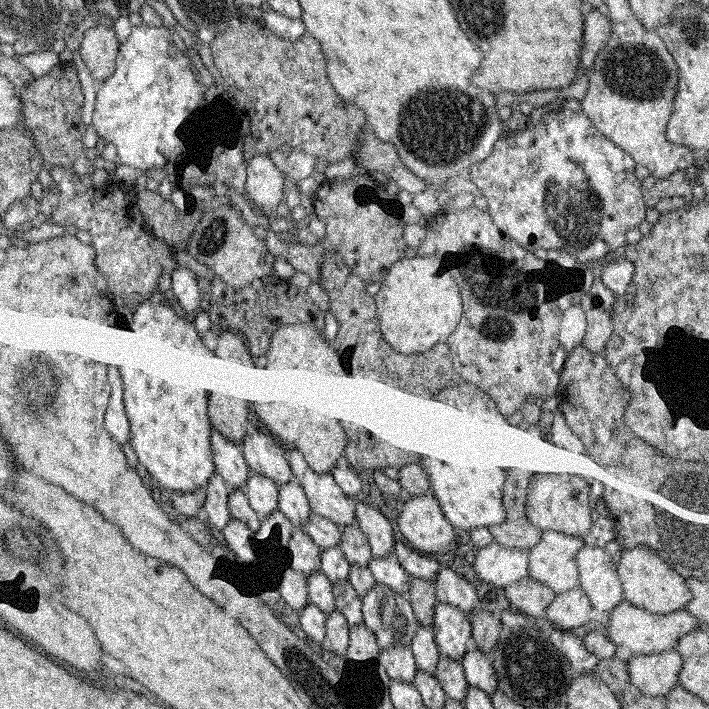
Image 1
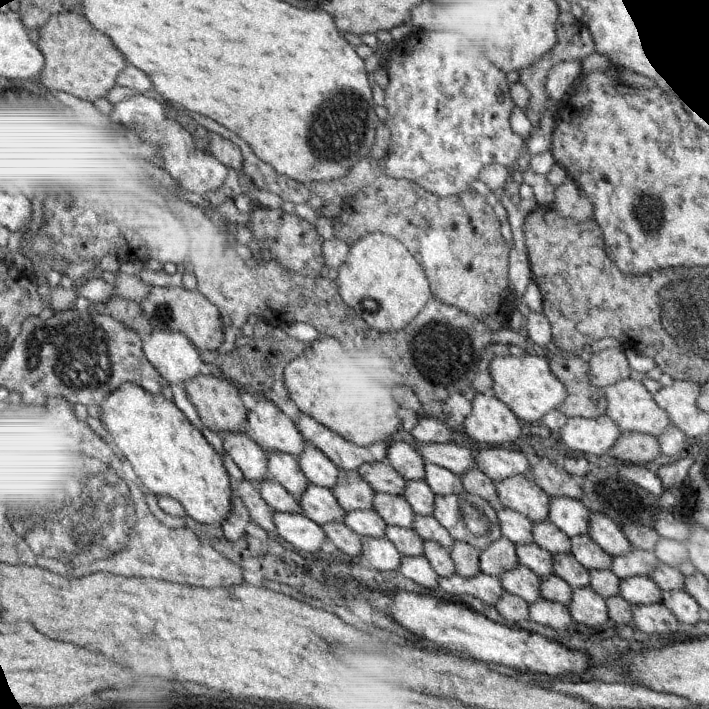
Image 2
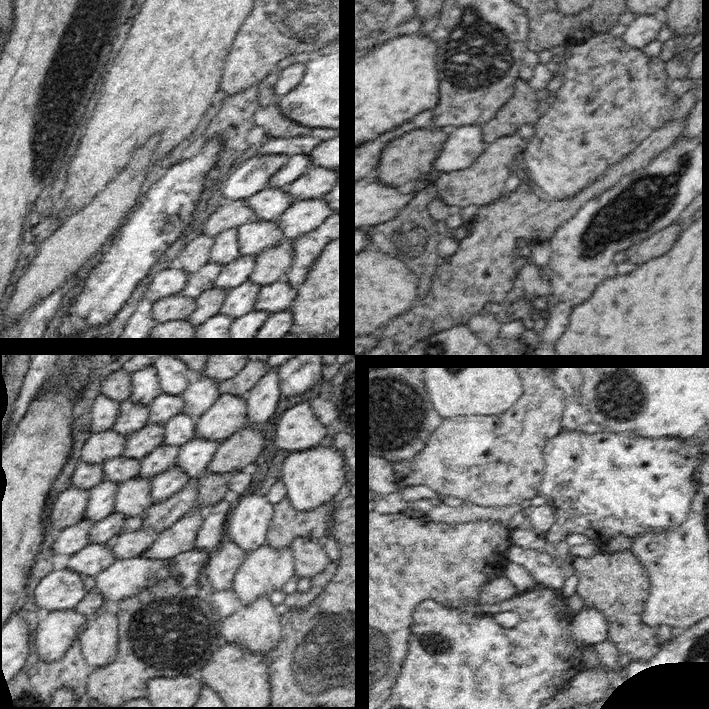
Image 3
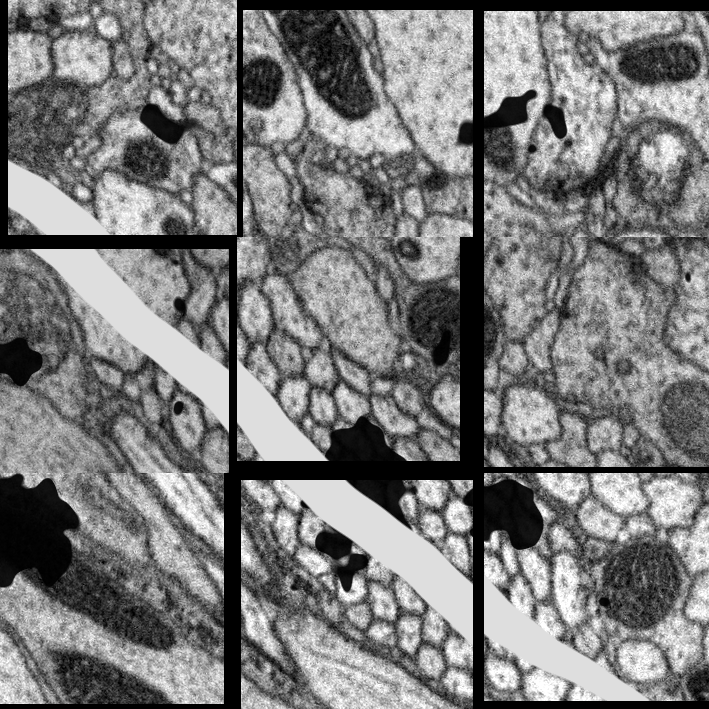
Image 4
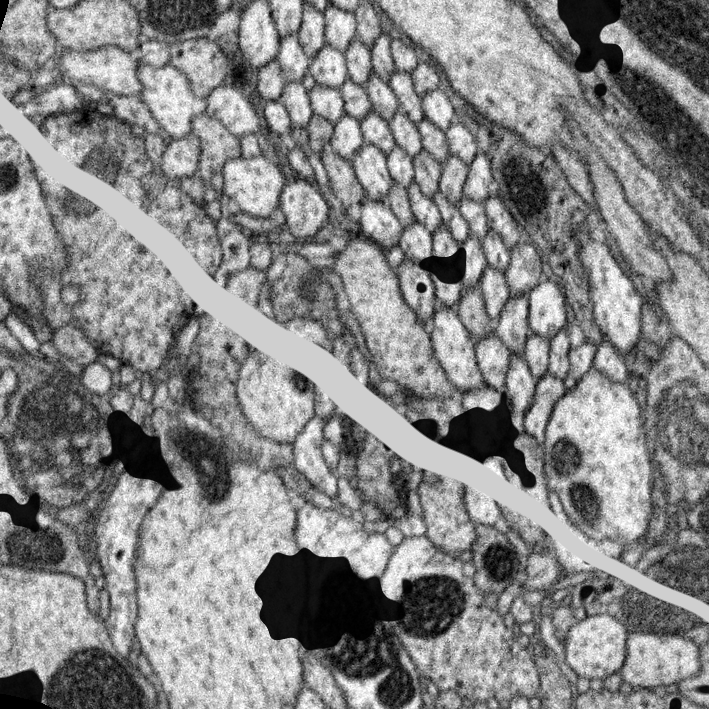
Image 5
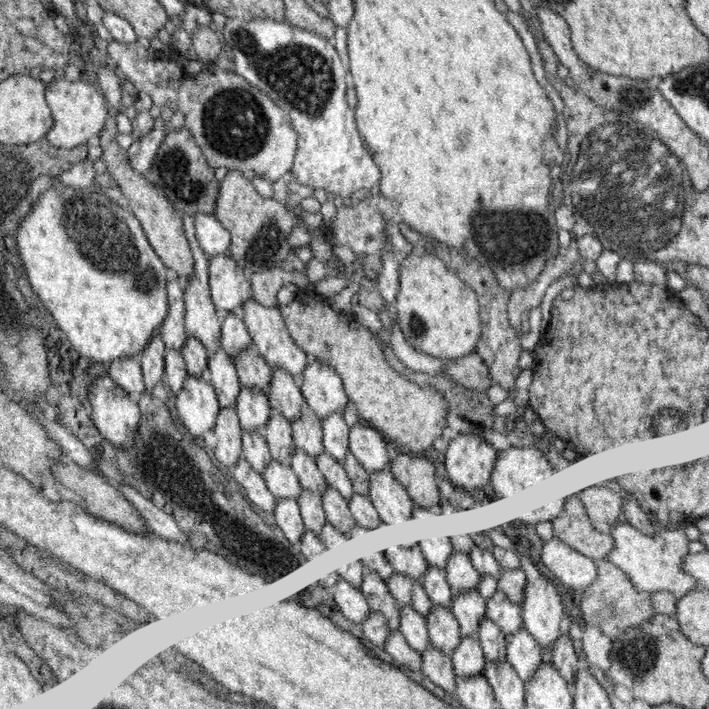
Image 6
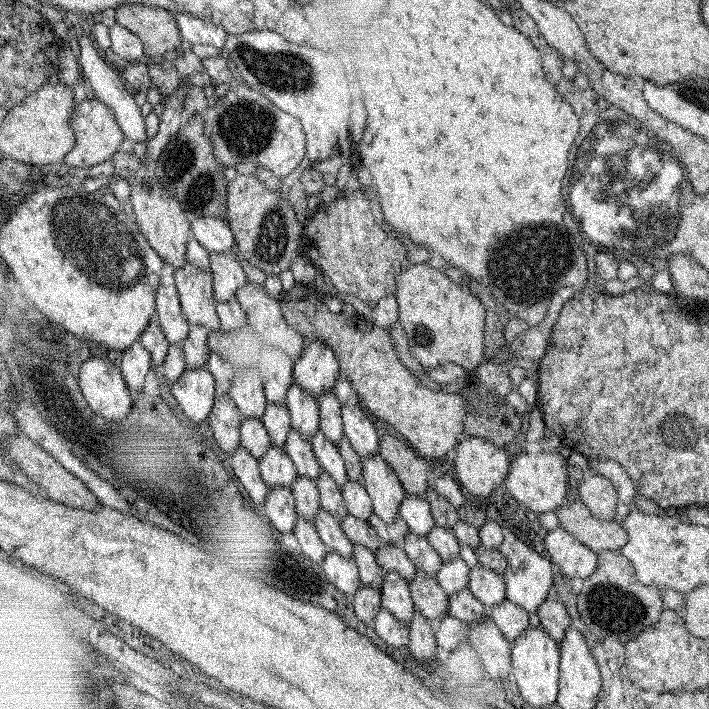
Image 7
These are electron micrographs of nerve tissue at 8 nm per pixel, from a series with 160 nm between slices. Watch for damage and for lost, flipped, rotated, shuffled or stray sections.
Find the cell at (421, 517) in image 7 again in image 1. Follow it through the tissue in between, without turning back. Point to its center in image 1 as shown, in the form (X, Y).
(477, 668)

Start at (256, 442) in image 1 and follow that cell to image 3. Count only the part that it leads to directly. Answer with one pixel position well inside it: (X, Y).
(368, 204)

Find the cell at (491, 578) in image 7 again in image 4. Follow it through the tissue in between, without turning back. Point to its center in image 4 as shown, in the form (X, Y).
(532, 565)

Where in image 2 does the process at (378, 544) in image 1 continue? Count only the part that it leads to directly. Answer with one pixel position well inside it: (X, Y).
(409, 462)

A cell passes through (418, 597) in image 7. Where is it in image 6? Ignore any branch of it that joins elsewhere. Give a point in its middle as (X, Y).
(444, 630)

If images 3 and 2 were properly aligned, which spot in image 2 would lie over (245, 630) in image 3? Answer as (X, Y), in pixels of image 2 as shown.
(703, 402)

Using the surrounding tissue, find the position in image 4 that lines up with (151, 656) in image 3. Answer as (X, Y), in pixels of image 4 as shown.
(657, 613)

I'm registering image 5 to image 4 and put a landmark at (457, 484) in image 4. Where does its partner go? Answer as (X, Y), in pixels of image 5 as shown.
(336, 145)

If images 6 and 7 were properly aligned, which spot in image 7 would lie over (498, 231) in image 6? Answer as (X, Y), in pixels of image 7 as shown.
(503, 241)

